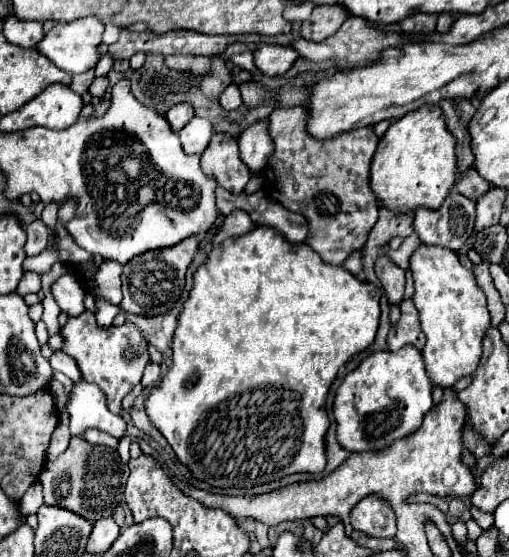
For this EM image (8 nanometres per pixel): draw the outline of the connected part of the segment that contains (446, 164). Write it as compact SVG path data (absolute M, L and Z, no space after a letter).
M423 106L395 120L381 138L371 162L371 188L379 202L395 212L419 206L439 208L455 184L457 140L449 132L439 106Z

